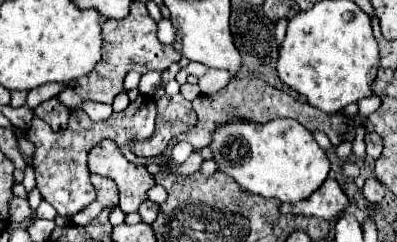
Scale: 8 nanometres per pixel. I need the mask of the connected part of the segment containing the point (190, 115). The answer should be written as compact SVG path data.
M163 94L161 98L155 100L157 104L157 126L155 132L149 140L145 142L131 142L129 148L133 154L137 156L159 156L165 152L167 142L181 134L191 130L191 126L195 126L195 112L191 108L191 102L185 100L181 94L175 96L167 96Z

